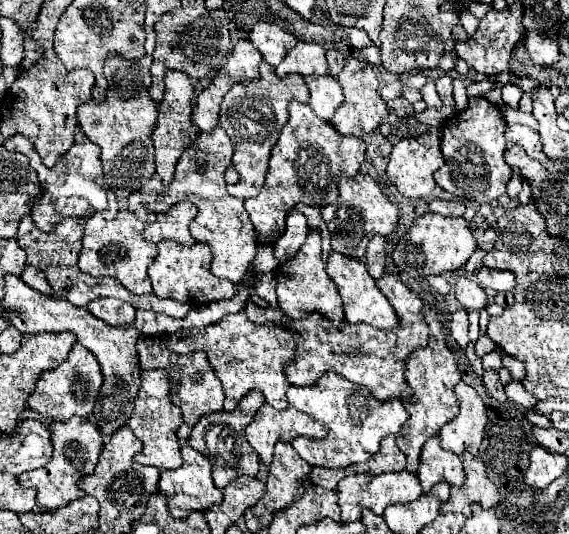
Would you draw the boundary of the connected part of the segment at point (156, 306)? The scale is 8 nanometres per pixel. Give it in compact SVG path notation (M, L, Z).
M26 216L22 222L20 222L20 228L18 228L18 244L28 252L28 264L42 270L46 274L46 280L48 284L52 286L52 290L56 292L56 296L62 296L66 298L72 306L78 306L78 308L84 308L88 302L96 300L96 298L106 298L106 296L112 296L112 298L118 298L118 300L124 300L128 304L132 304L134 308L140 308L144 306L146 310L154 310L154 312L162 312L166 316L172 316L172 318L186 318L188 314L188 304L176 304L176 300L160 300L156 298L154 294L144 294L144 296L136 296L136 294L130 294L128 288L124 288L118 280L112 280L112 278L94 278L94 276L88 276L84 272L80 272L80 268L76 266L78 262L78 252L82 248L82 234L84 234L84 226L78 224L76 220L68 218L68 220L62 220L58 226L56 226L56 232L50 232L50 234L44 234L40 232L38 228L34 228L32 224L32 218Z

